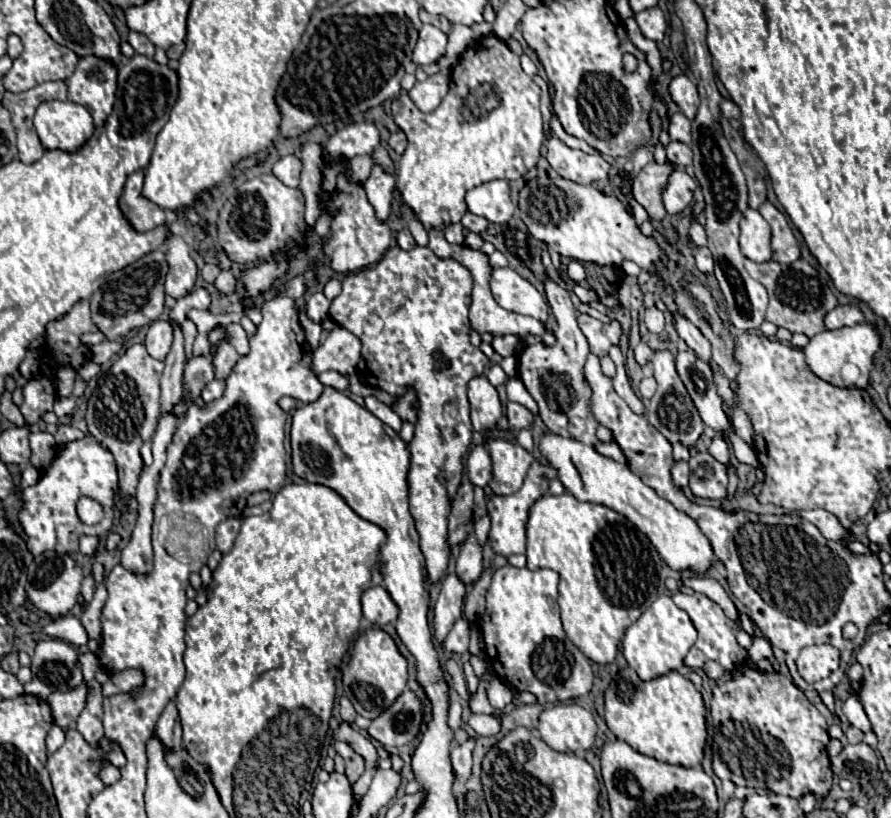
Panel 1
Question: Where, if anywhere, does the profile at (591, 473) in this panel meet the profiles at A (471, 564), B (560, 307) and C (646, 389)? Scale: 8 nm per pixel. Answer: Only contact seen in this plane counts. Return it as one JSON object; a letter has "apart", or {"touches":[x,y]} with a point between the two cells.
{"A":"apart","B":{"touches":[572,437]},"C":"apart"}

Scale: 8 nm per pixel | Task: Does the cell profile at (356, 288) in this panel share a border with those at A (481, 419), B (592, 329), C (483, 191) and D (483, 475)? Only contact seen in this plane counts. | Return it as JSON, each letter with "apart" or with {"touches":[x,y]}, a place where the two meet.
{"A":{"touches":[469,401]},"B":"apart","C":"apart","D":{"touches":[464,461]}}

